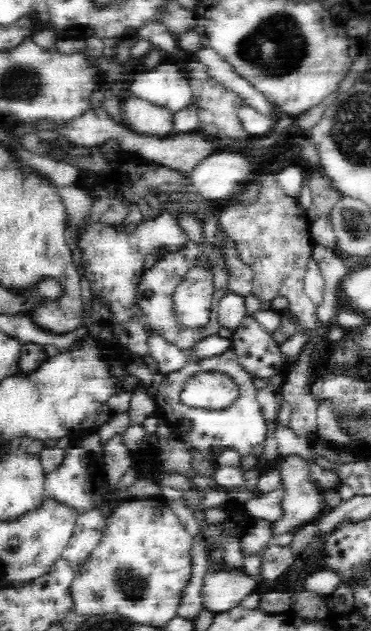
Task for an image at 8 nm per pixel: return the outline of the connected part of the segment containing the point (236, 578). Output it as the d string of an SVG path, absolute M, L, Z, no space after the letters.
M211 568L204 572L201 587L202 606L212 613L222 613L240 605L240 602L255 591L257 583L238 571L226 571L222 568Z

